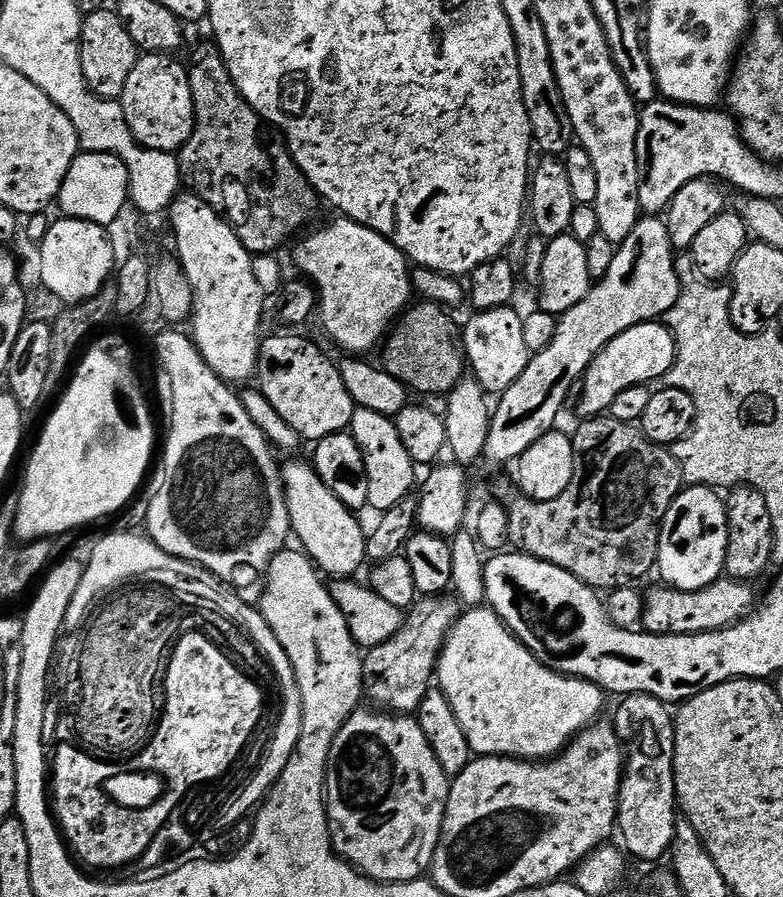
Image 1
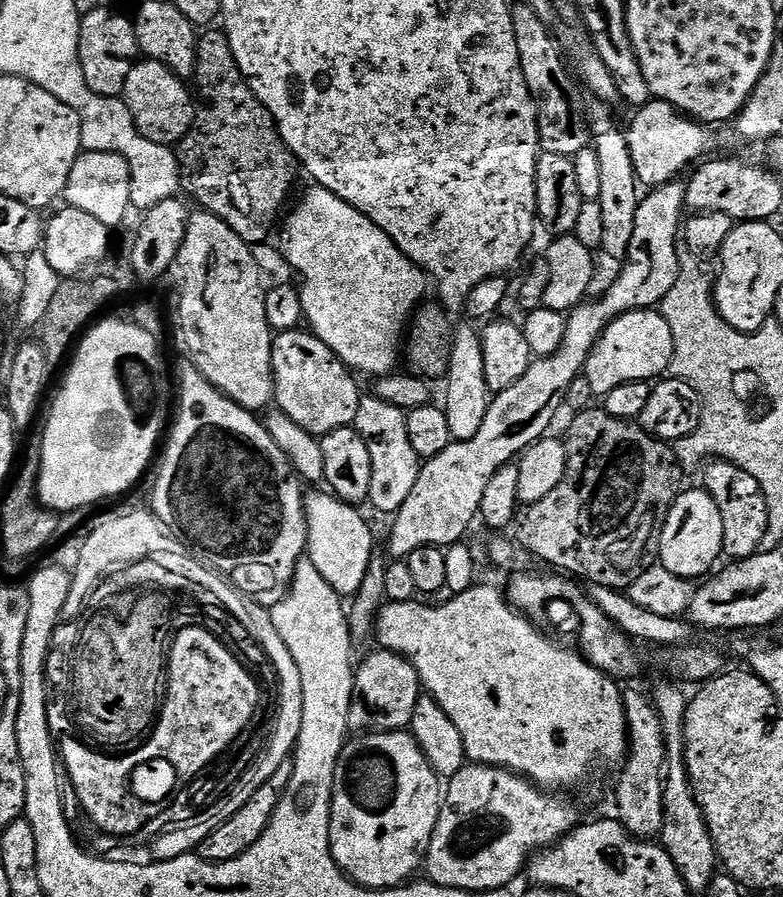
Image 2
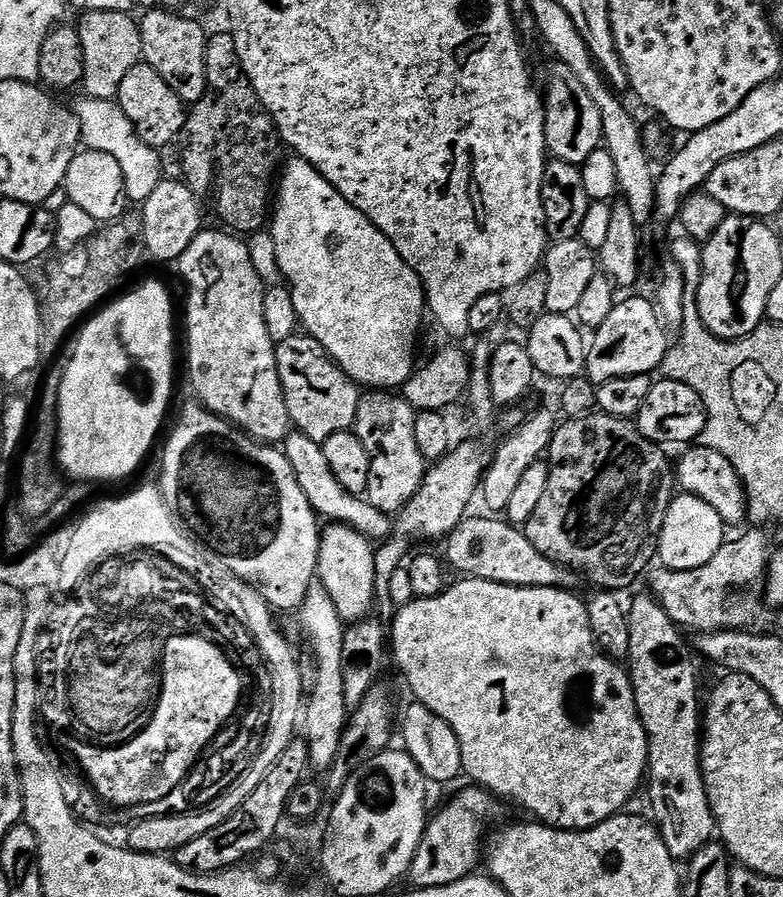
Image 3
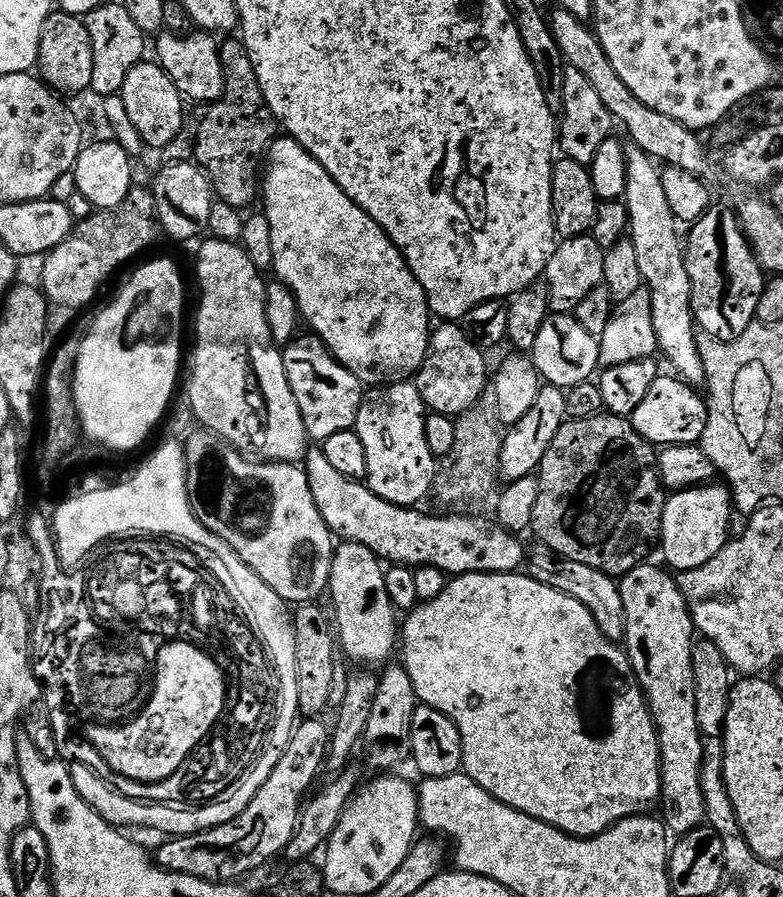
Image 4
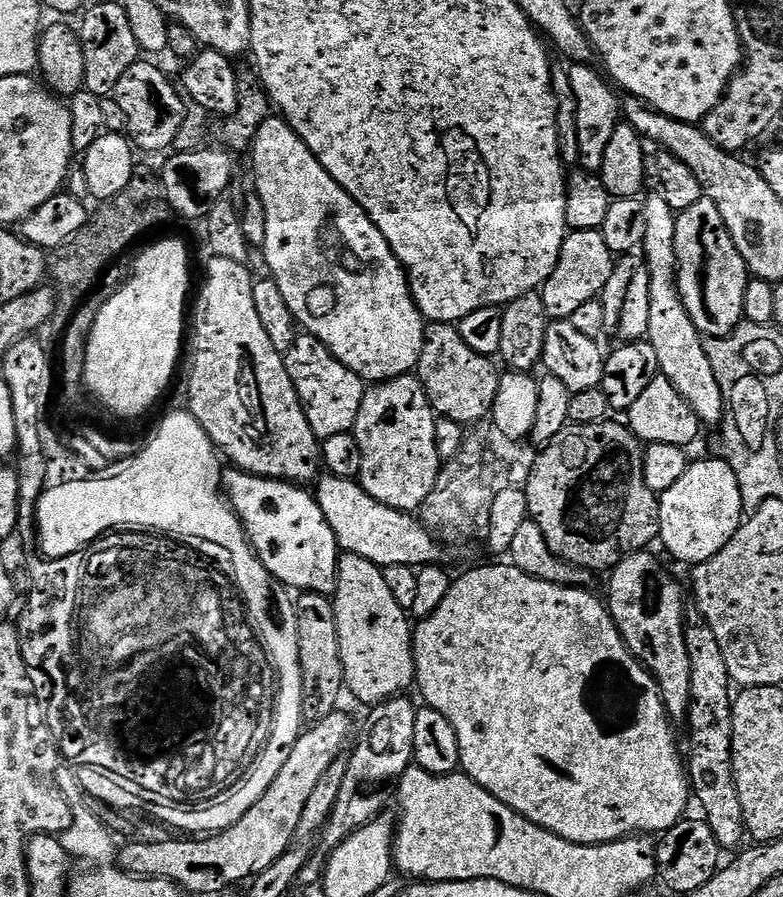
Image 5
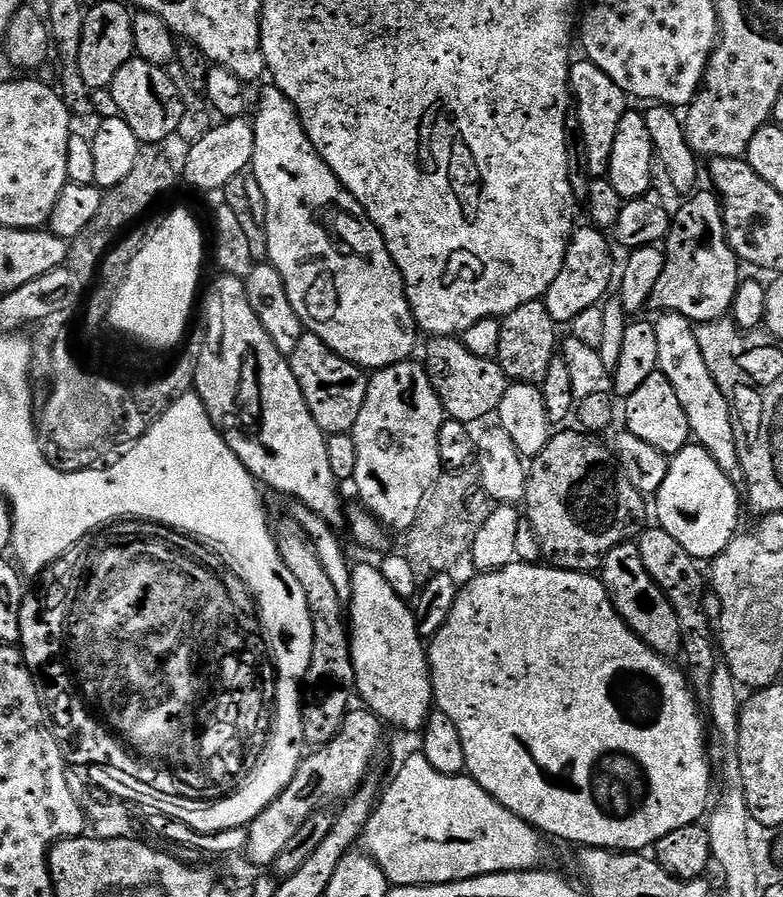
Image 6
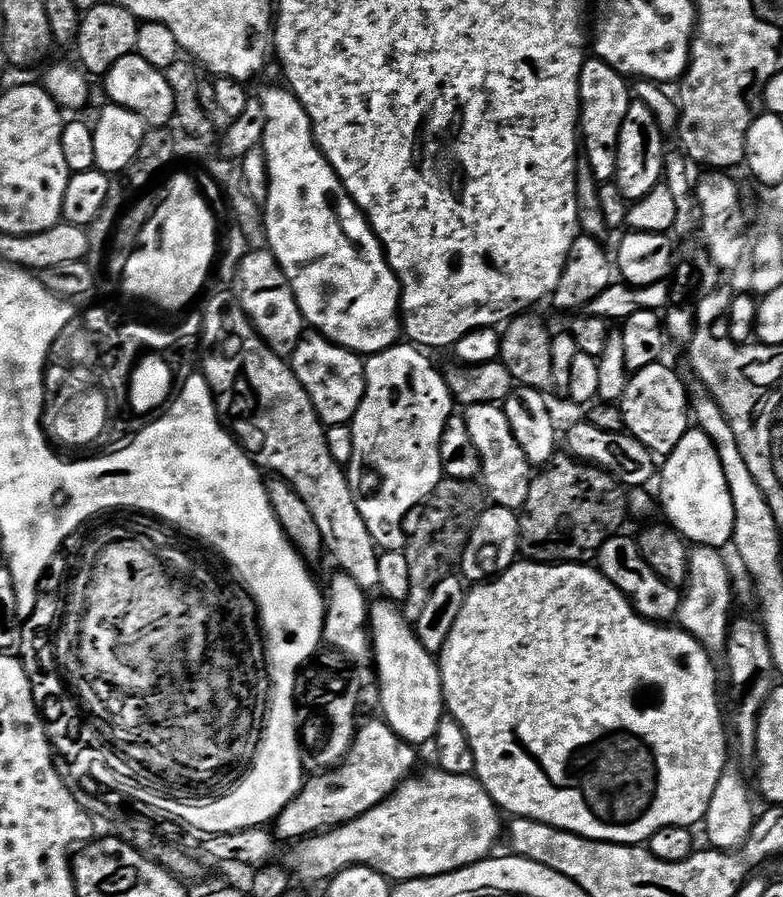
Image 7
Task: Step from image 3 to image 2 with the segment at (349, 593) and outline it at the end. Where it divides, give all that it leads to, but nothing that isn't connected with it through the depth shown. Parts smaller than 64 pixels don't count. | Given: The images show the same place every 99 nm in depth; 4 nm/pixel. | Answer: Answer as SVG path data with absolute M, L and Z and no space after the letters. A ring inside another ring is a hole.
M312 490L312 493L304 496L304 517L308 527L307 559L318 566L318 574L330 582L337 596L355 597L358 586L362 586L362 578L366 578L366 570L374 551L372 532L353 505L337 500L327 490L316 491L320 490Z

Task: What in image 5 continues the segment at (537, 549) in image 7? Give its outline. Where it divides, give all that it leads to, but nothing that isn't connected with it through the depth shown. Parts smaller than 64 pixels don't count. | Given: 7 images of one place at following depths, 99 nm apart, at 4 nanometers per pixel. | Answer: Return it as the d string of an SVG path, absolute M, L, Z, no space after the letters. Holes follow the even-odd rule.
M609 418L603 420L600 424L573 424L570 422L562 430L558 430L558 434L554 434L554 438L537 451L534 468L530 472L528 483L523 486L526 502L528 503L528 515L532 521L541 527L552 555L564 560L566 563L572 563L574 566L588 568L593 574L604 571L604 573L607 573L631 552L645 551L649 547L648 543L651 540L655 541L660 534L660 502L657 493L652 492L650 486L646 486L644 448L641 441L637 440L634 433L632 433L631 428L623 423L620 423L621 425L615 424L614 420Z

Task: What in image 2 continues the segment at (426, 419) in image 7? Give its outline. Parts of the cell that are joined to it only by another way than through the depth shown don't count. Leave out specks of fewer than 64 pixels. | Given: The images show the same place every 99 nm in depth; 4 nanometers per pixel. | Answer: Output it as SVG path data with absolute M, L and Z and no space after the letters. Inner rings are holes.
M374 394L365 395L361 399L356 415L356 433L366 442L366 450L370 450L372 477L367 503L388 514L396 513L402 502L410 498L410 490L414 490L414 482L418 482L422 467L422 459L411 446L407 420L405 409L386 404Z

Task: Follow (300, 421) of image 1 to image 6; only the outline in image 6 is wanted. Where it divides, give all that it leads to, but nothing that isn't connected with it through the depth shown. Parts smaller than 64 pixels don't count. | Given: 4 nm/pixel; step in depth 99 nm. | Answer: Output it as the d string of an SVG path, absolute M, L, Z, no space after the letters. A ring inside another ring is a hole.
M305 331L298 346L294 346L290 363L298 386L302 386L306 406L310 406L310 414L314 414L314 422L318 422L320 429L326 434L351 433L358 422L358 414L362 414L362 402L366 402L369 377L365 369L330 350L322 338L309 331Z

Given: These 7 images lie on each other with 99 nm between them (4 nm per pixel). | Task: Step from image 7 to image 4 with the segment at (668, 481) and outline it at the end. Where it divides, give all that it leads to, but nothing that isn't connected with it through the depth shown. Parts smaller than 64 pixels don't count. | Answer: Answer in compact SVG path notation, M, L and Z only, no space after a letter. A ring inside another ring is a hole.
M709 482L695 488L685 488L683 492L671 493L664 501L658 544L659 547L660 544L664 547L665 562L663 561L663 563L677 573L689 572L706 562L710 562L710 558L714 558L714 554L722 551L730 539L728 527L731 526L732 514L734 515L733 498L731 491L723 483L720 483L721 485L716 483Z

